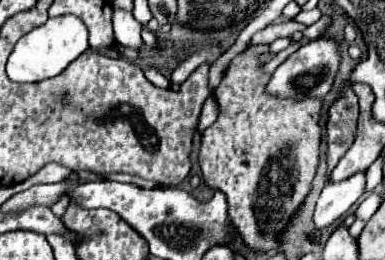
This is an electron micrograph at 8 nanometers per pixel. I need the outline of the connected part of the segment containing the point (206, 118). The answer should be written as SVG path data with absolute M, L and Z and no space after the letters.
M210 95L210 97L204 101L202 113L200 113L200 117L198 117L198 127L196 127L196 131L202 133L204 129L208 129L208 127L216 121L216 117L218 117L218 103L216 103L214 97Z

